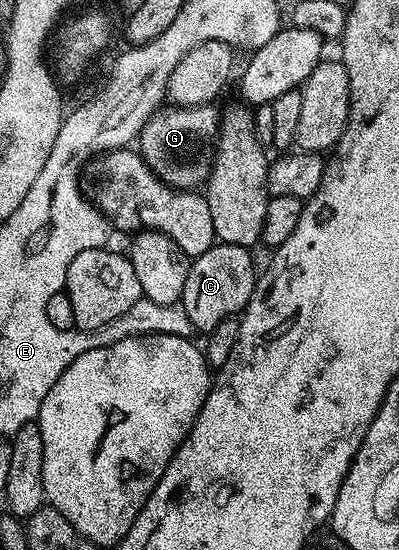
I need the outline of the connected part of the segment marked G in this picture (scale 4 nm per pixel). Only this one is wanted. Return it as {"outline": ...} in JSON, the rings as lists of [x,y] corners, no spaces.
{"outline":[[[174,105],[171,108],[171,111],[159,110],[144,125],[140,136],[140,144],[142,143],[140,154],[154,174],[169,187],[179,191],[193,191],[201,188],[210,177],[208,148],[215,142],[218,133],[220,111],[214,105],[204,107]]]}

